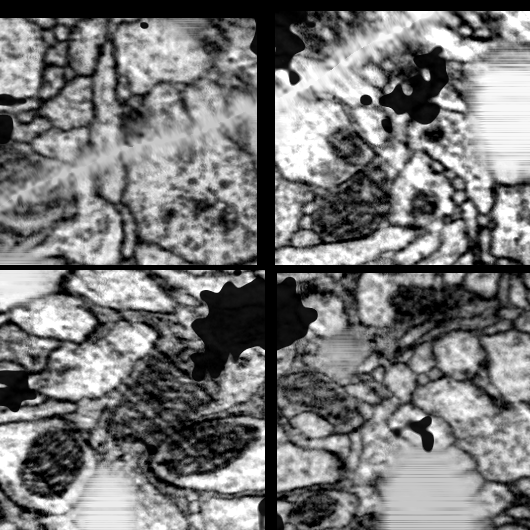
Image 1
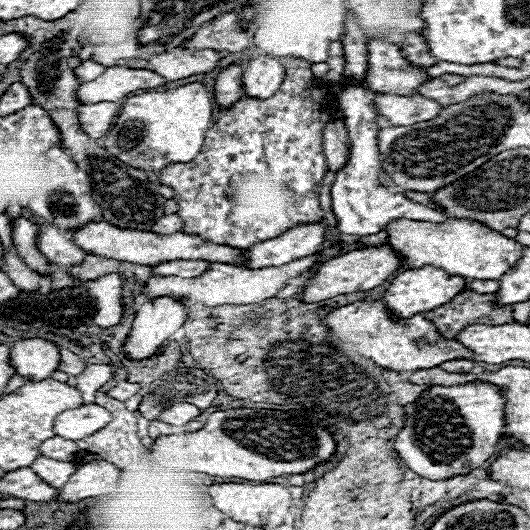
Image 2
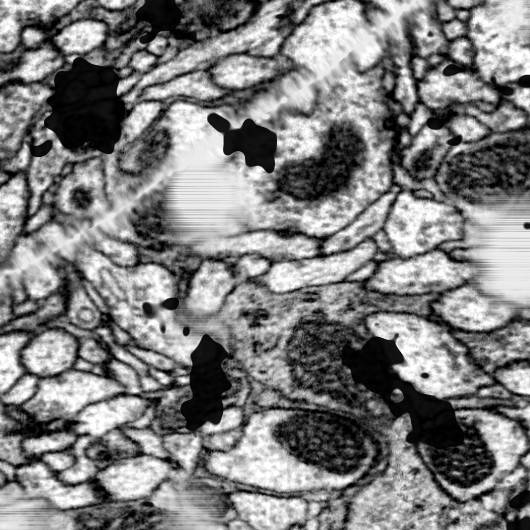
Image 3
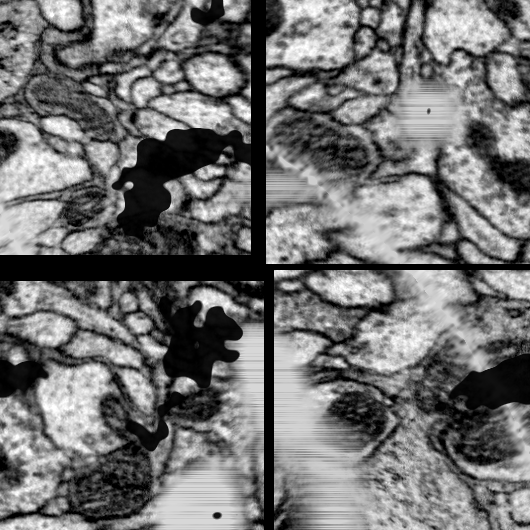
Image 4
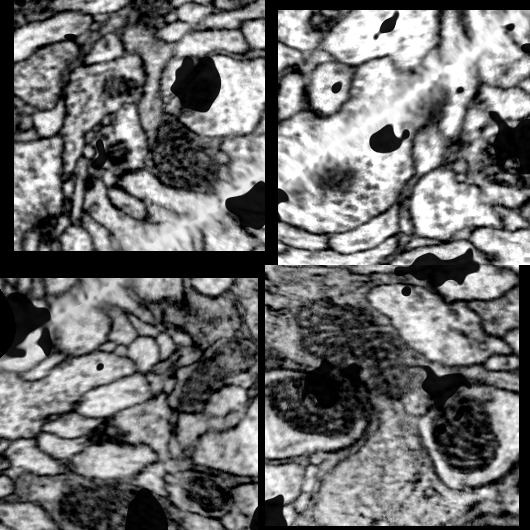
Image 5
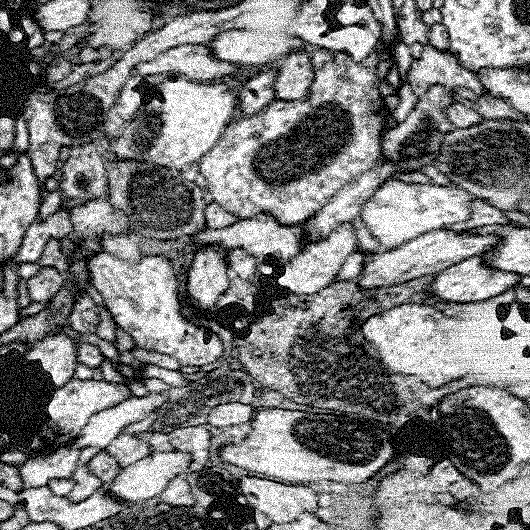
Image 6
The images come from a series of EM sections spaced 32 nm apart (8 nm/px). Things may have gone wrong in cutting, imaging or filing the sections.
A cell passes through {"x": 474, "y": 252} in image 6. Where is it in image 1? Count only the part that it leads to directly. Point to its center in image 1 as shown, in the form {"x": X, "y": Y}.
{"x": 116, "y": 287}

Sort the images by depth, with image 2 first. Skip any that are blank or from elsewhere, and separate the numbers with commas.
2, 1, 5, 4, 3, 6

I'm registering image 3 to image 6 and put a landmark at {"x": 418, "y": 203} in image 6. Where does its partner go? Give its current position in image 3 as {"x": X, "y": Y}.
{"x": 424, "y": 220}

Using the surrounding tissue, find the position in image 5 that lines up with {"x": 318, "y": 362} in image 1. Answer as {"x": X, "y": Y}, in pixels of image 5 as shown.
{"x": 223, "y": 327}

